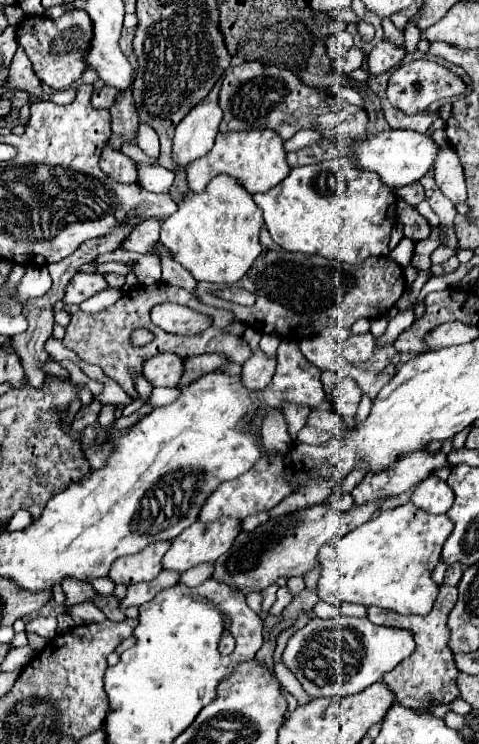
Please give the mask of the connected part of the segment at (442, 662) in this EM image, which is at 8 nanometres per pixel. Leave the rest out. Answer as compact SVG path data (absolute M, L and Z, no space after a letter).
M440 585L438 597L434 601L434 607L426 615L402 615L392 609L382 609L382 607L368 607L368 619L376 625L392 625L392 627L402 627L410 629L416 639L416 649L406 661L396 665L390 673L384 673L382 681L396 693L396 699L410 707L432 707L432 705L448 705L452 699L456 699L460 693L456 689L456 663L454 663L454 653L448 647L450 641L450 627L448 627L448 615L454 609L458 601L458 589L454 585Z

